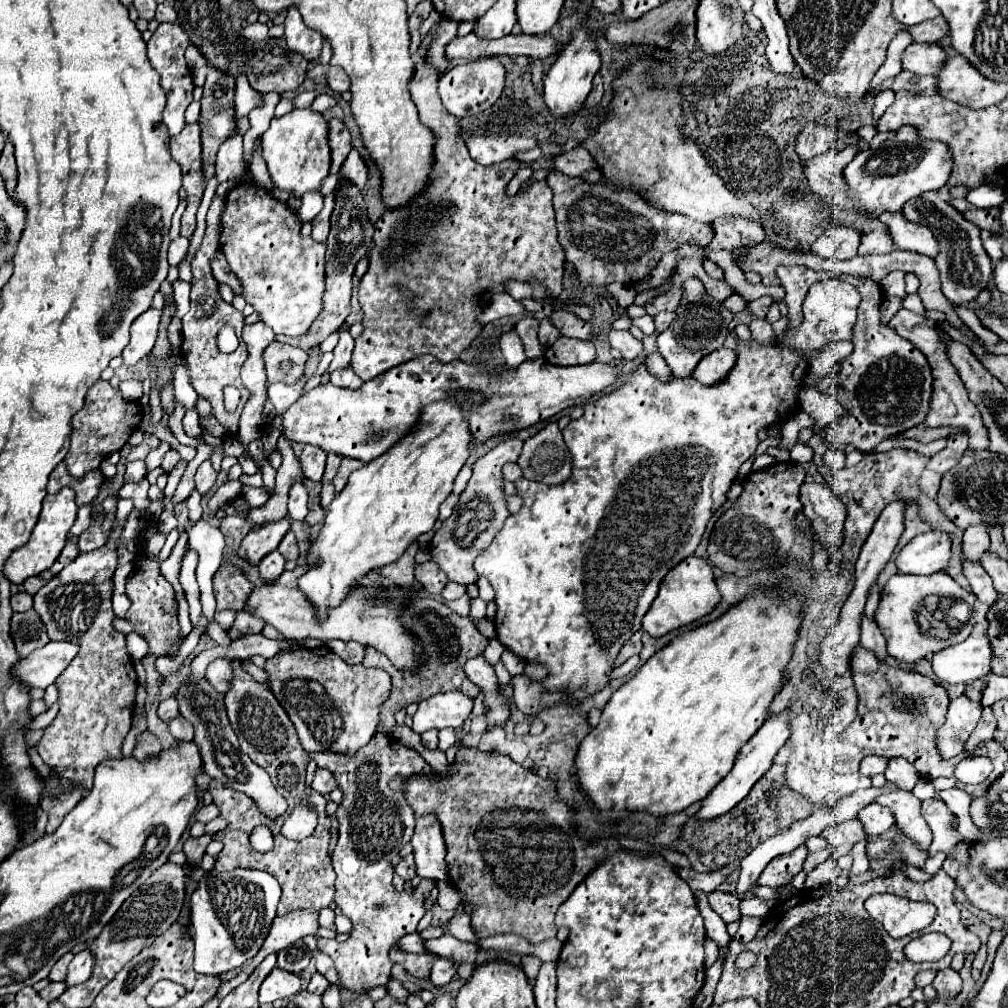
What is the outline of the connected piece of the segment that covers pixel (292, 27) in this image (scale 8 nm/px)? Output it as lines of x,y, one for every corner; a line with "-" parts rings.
295,7
287,11
287,19
283,25
285,25
287,47
293,53
299,53
307,61
313,61
319,57
323,39
321,39
321,35
317,35
317,31
309,31
309,27
305,27
305,23

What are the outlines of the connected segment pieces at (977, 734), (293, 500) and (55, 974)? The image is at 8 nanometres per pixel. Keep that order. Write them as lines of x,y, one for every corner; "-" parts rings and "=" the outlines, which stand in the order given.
985,707
983,715
981,715
981,721
979,721
977,729
973,731
973,735
969,737
969,743
967,743
965,751
973,751
973,747
977,747
981,741
991,739
993,733
995,733
995,729
997,729
997,721
993,717
993,711
991,711
991,707
=
301,481
293,483
291,493
289,493
289,519
293,521
303,521
307,517
307,489
303,487
=
65,953
65,955
53,965
53,969
51,969
51,973
49,973
49,981
63,981
65,975
67,975
67,965
69,965
71,959
73,959
73,953

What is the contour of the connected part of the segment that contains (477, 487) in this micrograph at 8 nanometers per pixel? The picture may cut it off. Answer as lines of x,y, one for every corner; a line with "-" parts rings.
509,437
501,441
493,451
483,455
473,465
473,477
467,483
467,489
461,493
461,503
453,509
451,517
443,521
441,529
435,533
429,551
433,555
433,561
443,569
449,581
455,583
475,583
477,573
473,569
475,557
485,551
497,531
503,527
509,511
505,507
505,493
503,493
503,475
501,467
509,461
515,461
521,453
523,441
519,437

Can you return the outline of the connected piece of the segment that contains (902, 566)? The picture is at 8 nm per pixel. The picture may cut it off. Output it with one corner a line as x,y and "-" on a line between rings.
927,531
911,539
895,559
901,573
909,575
931,575
943,571
951,557
951,541
947,533

